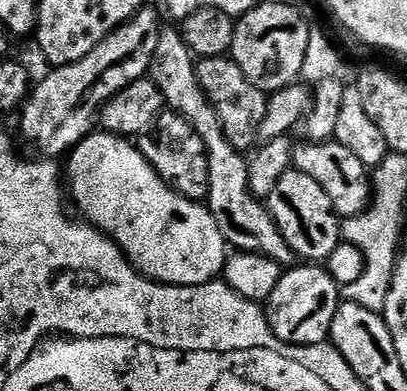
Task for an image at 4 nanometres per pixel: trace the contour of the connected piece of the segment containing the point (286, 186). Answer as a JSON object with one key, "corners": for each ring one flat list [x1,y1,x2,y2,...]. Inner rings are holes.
{"corners":[[291,171,282,176,268,198,268,208,284,239,290,244,291,254,298,256,299,253,303,262,326,263,344,241,343,218,334,209,324,187,320,187,320,183,316,183,316,179,307,173]]}

